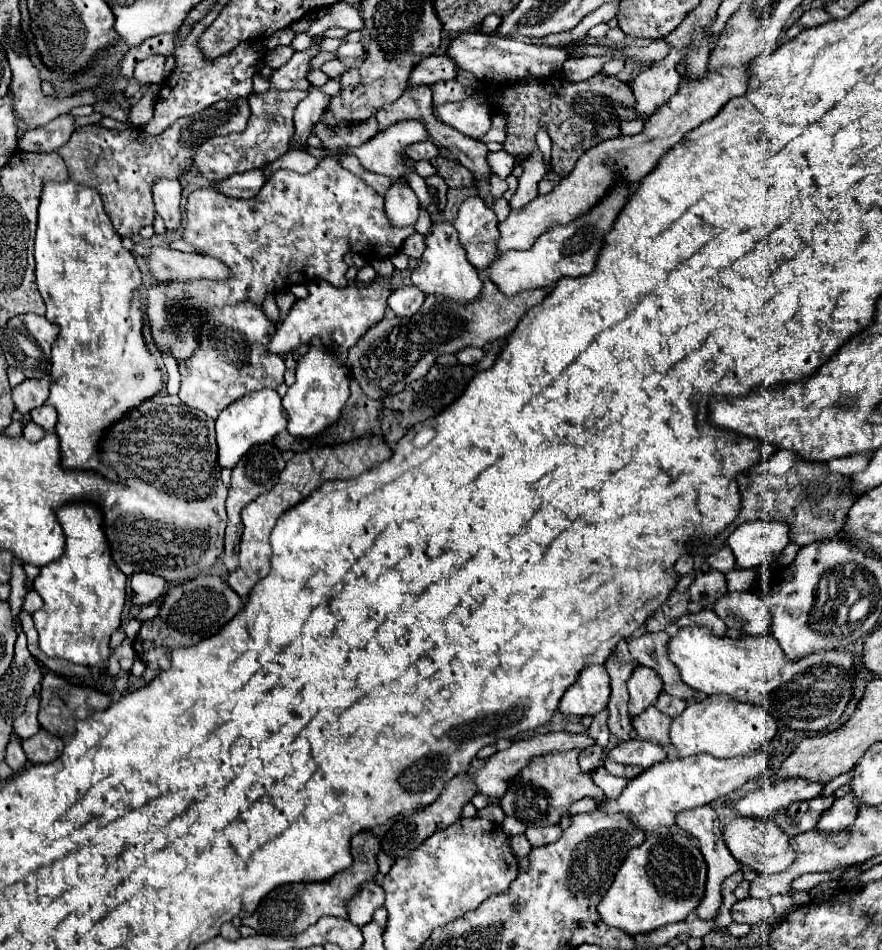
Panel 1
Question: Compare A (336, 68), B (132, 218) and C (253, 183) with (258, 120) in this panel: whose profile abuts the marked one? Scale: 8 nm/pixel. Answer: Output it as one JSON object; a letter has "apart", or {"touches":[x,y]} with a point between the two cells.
{"A":"apart","B":{"touches":[219,136]},"C":{"touches":[235,173]}}

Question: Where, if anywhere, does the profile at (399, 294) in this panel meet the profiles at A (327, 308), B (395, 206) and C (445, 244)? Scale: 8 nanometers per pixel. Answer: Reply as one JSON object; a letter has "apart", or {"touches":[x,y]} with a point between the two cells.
{"A":{"touches":[386,300]},"B":"apart","C":{"touches":[418,289]}}

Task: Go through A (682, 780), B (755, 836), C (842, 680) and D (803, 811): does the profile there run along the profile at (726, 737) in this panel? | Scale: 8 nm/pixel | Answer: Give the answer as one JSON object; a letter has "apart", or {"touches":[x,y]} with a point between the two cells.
{"A":{"touches":[717,756]},"B":"apart","C":{"touches":[747,703]},"D":"apart"}

